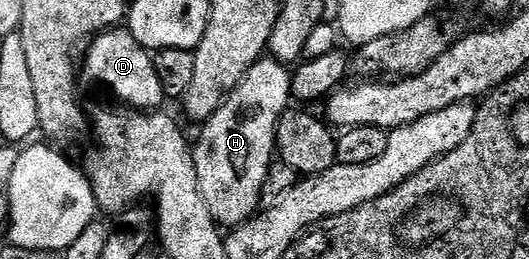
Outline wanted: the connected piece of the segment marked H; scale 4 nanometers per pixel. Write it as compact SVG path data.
M264 55L254 62L250 71L246 71L242 83L238 83L236 90L224 100L222 107L218 107L215 115L203 122L201 129L204 130L200 133L200 142L197 145L195 142L194 154L202 197L218 226L244 225L261 208L262 183L266 183L266 175L276 151L276 128L280 116L290 108L292 100L292 73L289 66L271 55Z

